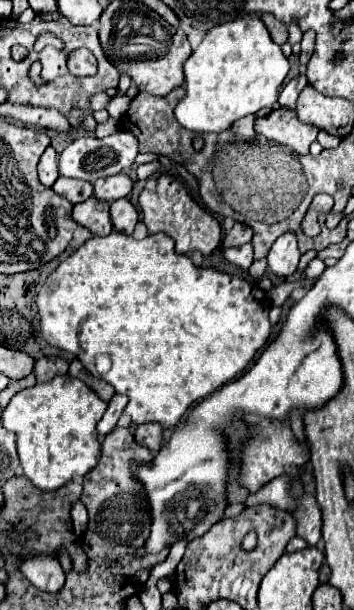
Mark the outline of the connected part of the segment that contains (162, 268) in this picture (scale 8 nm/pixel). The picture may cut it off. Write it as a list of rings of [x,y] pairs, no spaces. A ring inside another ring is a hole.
[[[110,233],[106,237],[94,235],[92,239],[88,239],[78,251],[74,251],[68,259],[64,259],[44,281],[44,285],[38,291],[36,297],[36,307],[38,307],[38,315],[40,315],[40,331],[42,337],[52,345],[58,347],[62,351],[68,351],[72,355],[76,355],[80,359],[80,363],[98,379],[104,379],[106,383],[110,383],[114,387],[116,393],[124,393],[128,395],[128,405],[124,409],[126,415],[132,417],[132,421],[138,423],[160,423],[164,429],[176,425],[182,415],[198,401],[202,401],[204,397],[208,397],[210,393],[214,393],[220,385],[224,385],[228,379],[236,377],[238,373],[244,371],[244,367],[252,361],[252,357],[256,355],[258,349],[264,347],[266,339],[270,337],[272,325],[268,321],[268,311],[270,311],[270,299],[264,295],[264,291],[256,285],[250,283],[246,279],[238,279],[226,273],[220,273],[216,269],[204,269],[204,267],[196,267],[192,263],[192,259],[188,255],[176,255],[174,251],[174,239],[164,235],[164,233],[156,233],[156,235],[148,235],[142,241],[136,241],[130,235],[124,233]]]

